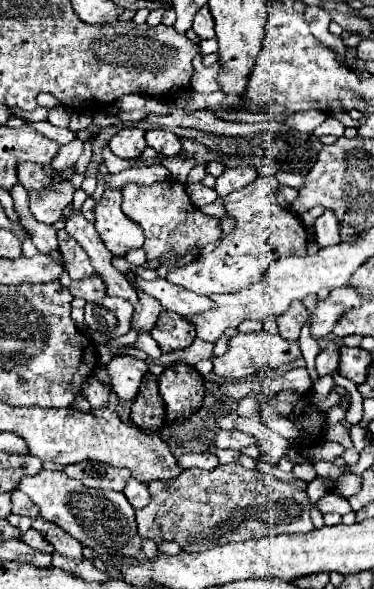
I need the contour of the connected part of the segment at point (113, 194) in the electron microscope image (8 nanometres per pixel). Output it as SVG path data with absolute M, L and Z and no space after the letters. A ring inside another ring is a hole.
M106 190L98 206L94 208L96 222L94 228L100 234L104 246L112 252L112 256L124 258L130 250L140 248L144 242L144 234L136 222L132 222L120 210L122 194L120 190Z

